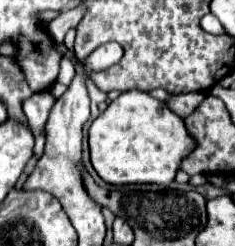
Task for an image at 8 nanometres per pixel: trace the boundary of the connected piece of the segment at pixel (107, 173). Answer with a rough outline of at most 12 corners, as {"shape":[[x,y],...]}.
{"shape":[[125,91],[91,123],[105,183],[167,185],[195,147],[181,117]]}

